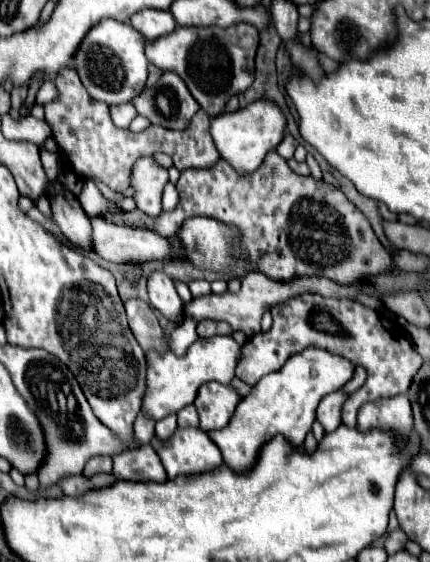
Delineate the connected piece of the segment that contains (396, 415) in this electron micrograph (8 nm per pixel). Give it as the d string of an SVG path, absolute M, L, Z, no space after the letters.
M399 394L397 398L367 402L359 410L357 418L359 430L371 430L381 428L385 432L399 432L407 438L407 434L413 428L413 416L411 416L411 404L405 394Z

